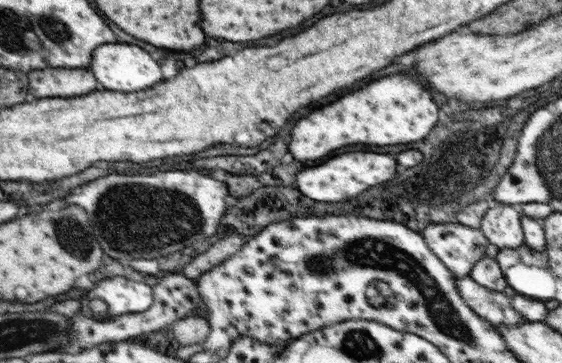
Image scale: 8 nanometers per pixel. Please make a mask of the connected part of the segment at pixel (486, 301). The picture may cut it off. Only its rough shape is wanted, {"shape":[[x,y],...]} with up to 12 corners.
{"shape":[[454,276],[463,301],[493,325],[527,323],[511,298]]}

